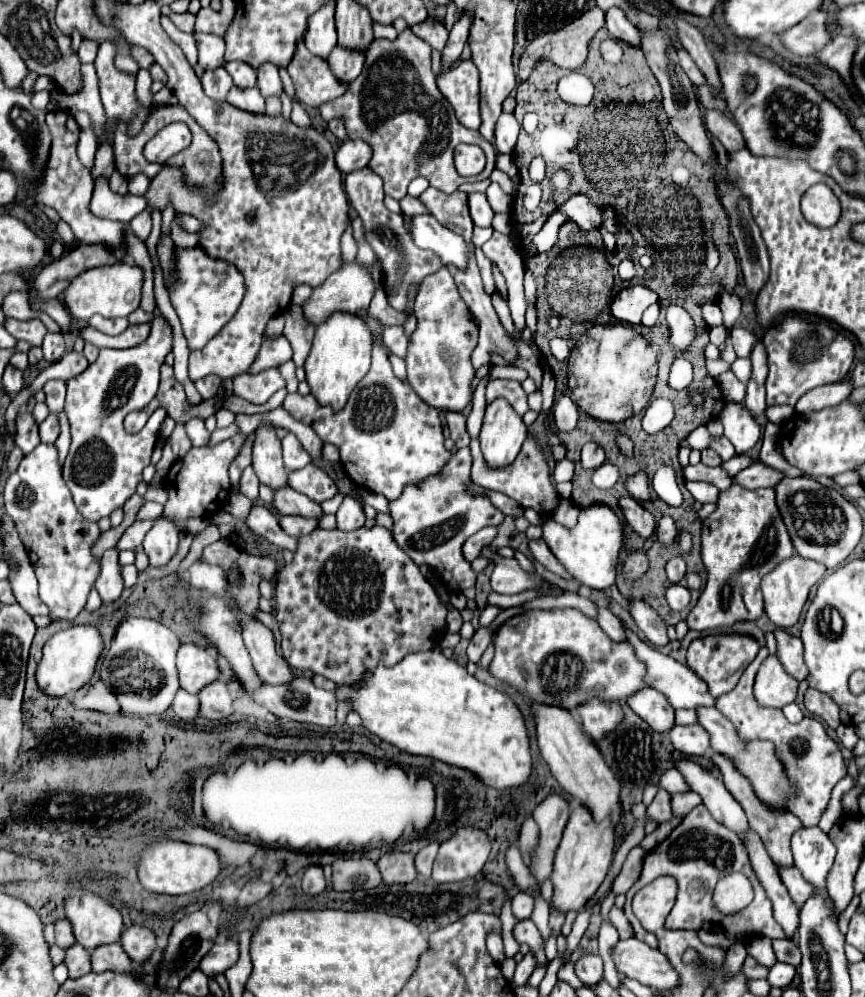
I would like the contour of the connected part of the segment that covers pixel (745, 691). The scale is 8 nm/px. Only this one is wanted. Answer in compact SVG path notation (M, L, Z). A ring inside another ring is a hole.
M760 648L758 656L744 670L744 674L742 674L740 682L736 684L736 688L716 700L716 710L722 712L734 724L734 728L738 730L738 738L742 742L768 740L768 742L774 744L776 758L782 762L784 772L790 778L790 784L794 786L790 790L788 798L786 798L788 810L792 814L796 814L804 826L816 826L818 820L820 820L820 816L824 814L828 802L830 802L832 788L846 774L846 764L844 764L844 758L842 758L840 748L826 734L824 726L816 718L806 716L800 724L790 724L784 718L782 710L762 708L762 706L756 704L754 694L752 694L752 684L754 684L752 678L756 676L758 666L762 664L762 660L766 656L768 656L768 650L766 648Z

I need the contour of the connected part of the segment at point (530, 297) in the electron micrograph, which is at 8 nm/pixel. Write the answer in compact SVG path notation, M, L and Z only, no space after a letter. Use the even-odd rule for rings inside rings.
M529 270L525 271L524 275L524 291L527 306L534 304L536 302L536 281Z

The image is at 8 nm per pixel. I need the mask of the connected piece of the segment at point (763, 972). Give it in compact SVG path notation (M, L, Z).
M748 956L748 958L746 958L746 962L744 962L742 972L746 974L746 978L756 980L756 978L766 978L766 976L768 976L768 972L770 972L770 968L766 968L766 966L758 964L752 956Z

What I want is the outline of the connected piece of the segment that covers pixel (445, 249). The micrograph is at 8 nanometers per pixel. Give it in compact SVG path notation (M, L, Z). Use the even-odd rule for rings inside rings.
M428 214L408 216L408 224L416 246L436 252L444 264L450 262L458 268L466 268L468 246L464 244L462 236L446 230Z

